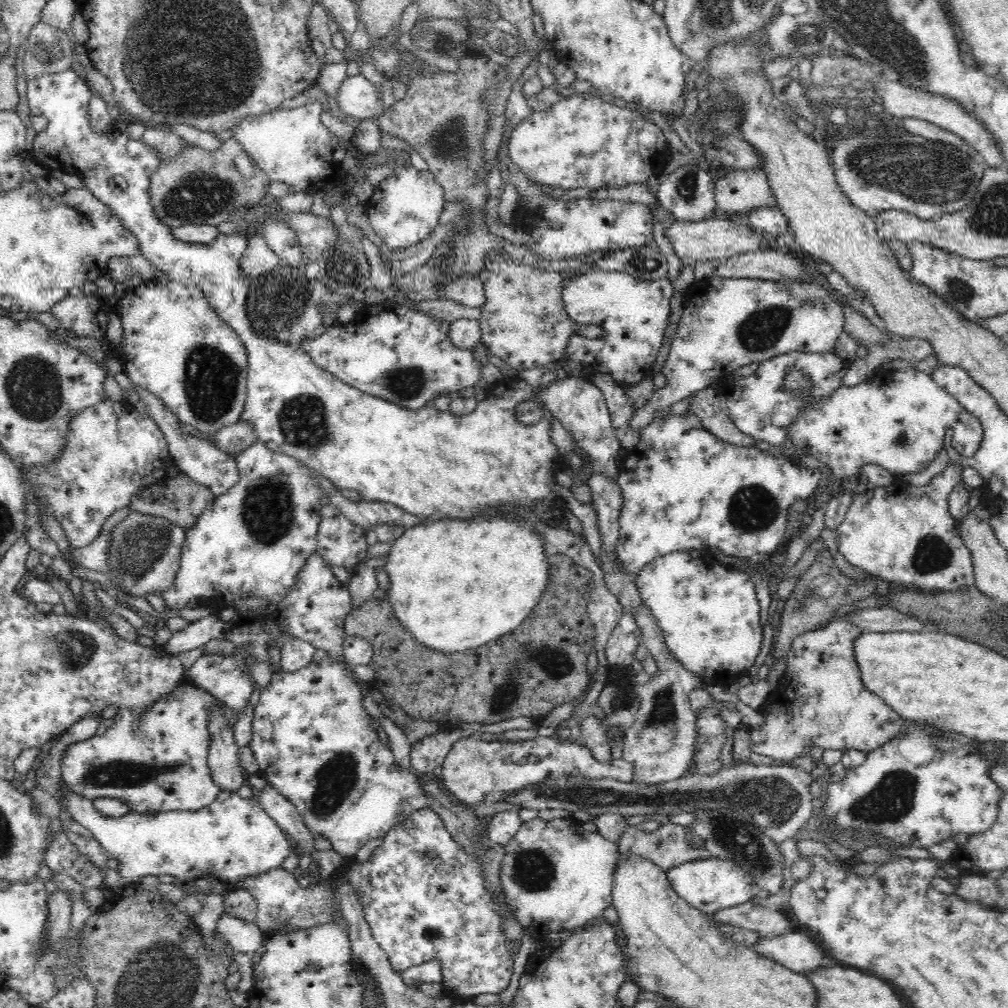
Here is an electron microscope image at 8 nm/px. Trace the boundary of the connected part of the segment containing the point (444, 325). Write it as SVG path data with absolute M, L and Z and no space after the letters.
M368 305L358 312L351 321L335 323L314 339L304 339L298 345L310 355L312 362L329 372L338 380L368 393L373 397L399 404L412 410L423 407L440 395L457 396L463 388L470 388L482 378L481 366L488 362L485 345L482 342L474 352L458 348L449 339L450 322L440 320L427 313L416 313L405 305L396 309L390 306Z

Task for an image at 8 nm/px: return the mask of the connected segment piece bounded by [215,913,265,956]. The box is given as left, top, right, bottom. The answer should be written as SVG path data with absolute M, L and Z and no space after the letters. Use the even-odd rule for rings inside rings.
M222 913L215 930L225 936L234 950L249 956L263 946L265 934L256 922L243 921Z

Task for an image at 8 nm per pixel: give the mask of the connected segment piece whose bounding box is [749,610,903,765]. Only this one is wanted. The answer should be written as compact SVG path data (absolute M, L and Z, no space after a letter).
M856 610L843 617L836 616L836 618L824 626L824 628L808 631L807 633L795 637L791 644L791 649L788 654L786 654L787 667L782 681L774 688L771 699L758 709L758 711L765 716L765 724L756 729L751 729L751 734L749 735L751 752L754 752L754 754L762 754L762 756L769 756L769 758L774 758L774 760L783 761L784 764L787 765L788 762L794 760L797 756L802 756L804 752L808 752L810 750L810 744L820 746L820 748L823 749L830 748L830 750L841 750L842 752L846 749L854 748L868 753L876 747L892 741L899 734L903 721L902 717L893 708L889 708L880 696L874 695L873 692L870 692L868 688L863 685L861 672L857 660L855 659L855 650L853 647L854 640L862 633L862 630L849 620L849 616L855 612Z

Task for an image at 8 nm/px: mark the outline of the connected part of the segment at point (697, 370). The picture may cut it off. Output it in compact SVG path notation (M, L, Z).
M708 277L696 281L683 292L683 312L662 368L667 383L635 410L629 426L640 432L660 410L752 362L761 363L792 351L834 351L844 325L839 301L828 289L814 282L752 277Z

